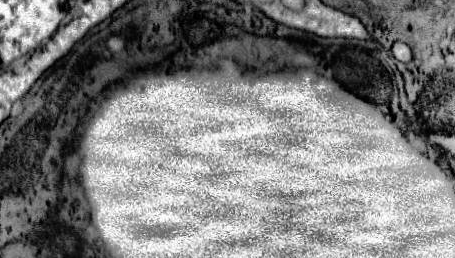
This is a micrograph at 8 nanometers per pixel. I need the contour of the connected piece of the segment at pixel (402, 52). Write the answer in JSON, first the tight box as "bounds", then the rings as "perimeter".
{"bounds":[391,41,411,63],"perimeter":[[[399,41],[391,45],[391,55],[393,55],[397,61],[401,61],[401,63],[411,61],[411,49],[409,49],[405,43],[399,43]]]}

